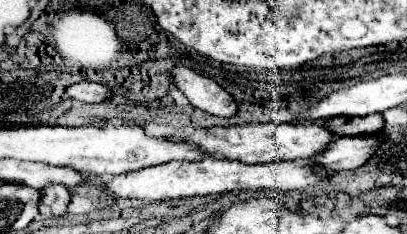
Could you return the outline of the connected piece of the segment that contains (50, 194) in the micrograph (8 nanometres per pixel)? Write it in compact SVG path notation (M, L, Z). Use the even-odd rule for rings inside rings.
M46 185L42 189L42 201L52 209L54 215L64 215L66 205L70 203L70 191L64 185Z

